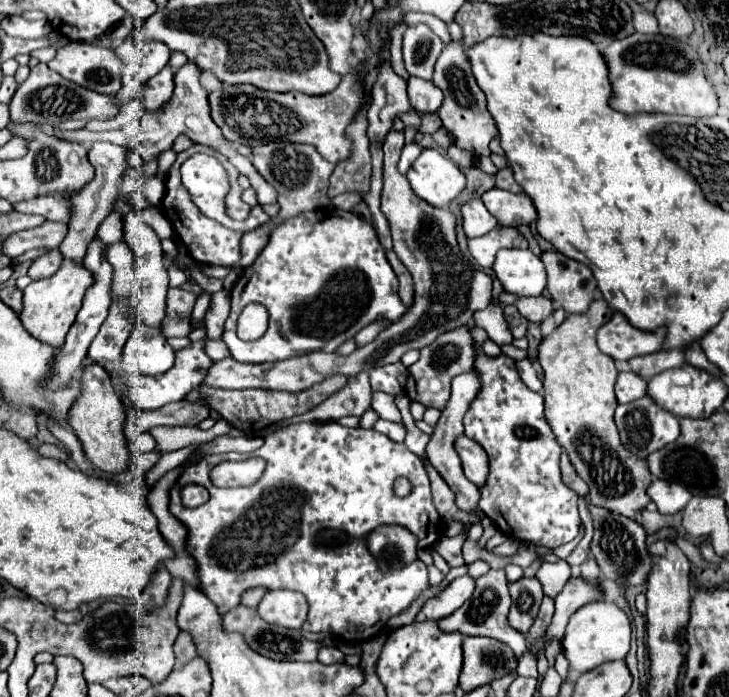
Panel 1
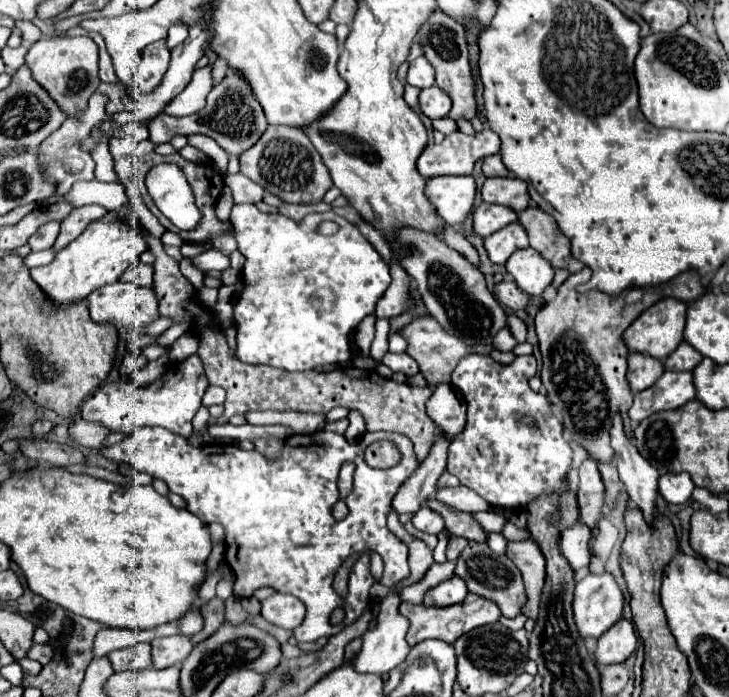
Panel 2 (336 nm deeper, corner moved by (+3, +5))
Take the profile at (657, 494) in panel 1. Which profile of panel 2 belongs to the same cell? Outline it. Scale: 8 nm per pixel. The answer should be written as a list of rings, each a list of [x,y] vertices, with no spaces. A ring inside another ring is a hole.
[[[664,474],[660,476],[660,494],[670,504],[684,504],[694,490],[690,476],[684,474]]]

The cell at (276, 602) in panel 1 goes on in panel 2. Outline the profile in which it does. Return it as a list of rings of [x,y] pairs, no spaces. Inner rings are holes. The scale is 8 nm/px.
[[[272,594],[262,600],[262,616],[280,628],[294,630],[304,620],[304,604],[290,594]]]

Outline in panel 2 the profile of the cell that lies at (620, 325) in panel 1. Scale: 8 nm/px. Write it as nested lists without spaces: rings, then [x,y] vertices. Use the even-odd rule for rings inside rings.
[[[662,298],[658,304],[650,306],[646,312],[640,314],[638,320],[634,320],[634,324],[630,324],[624,332],[624,340],[630,352],[640,352],[640,354],[648,354],[652,358],[664,360],[670,352],[674,352],[678,348],[678,344],[684,338],[684,320],[686,320],[686,302],[676,300],[676,298]]]

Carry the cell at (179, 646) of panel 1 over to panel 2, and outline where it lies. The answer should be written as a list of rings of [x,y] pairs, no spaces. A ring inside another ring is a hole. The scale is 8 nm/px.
[[[212,598],[208,604],[202,606],[200,614],[204,618],[204,628],[198,634],[194,634],[194,638],[190,638],[192,644],[198,644],[208,636],[212,636],[218,630],[218,626],[224,622],[224,600]]]

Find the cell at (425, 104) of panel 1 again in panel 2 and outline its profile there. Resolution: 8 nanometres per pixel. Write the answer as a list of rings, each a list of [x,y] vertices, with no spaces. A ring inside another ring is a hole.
[[[430,86],[424,88],[420,92],[420,110],[428,116],[428,118],[444,118],[452,108],[452,100],[446,92],[442,92],[438,86]]]

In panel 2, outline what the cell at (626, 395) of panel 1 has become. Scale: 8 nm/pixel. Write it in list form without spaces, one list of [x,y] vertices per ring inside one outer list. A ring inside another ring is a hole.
[[[638,352],[628,354],[628,374],[626,374],[626,378],[628,378],[634,394],[650,388],[662,374],[664,374],[664,366],[662,366],[660,360],[646,356],[646,354],[638,354]]]

